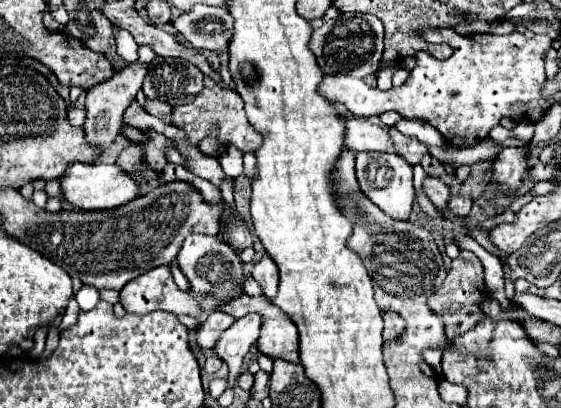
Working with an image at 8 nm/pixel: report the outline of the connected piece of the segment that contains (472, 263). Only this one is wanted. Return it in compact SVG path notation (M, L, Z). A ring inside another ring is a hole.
M460 252L460 256L456 260L452 260L452 268L450 268L444 284L430 296L430 308L434 308L434 312L438 312L442 316L448 340L454 340L454 338L462 336L464 332L468 332L484 316L480 310L480 302L484 298L488 298L486 294L488 294L488 290L484 284L482 262L472 252Z

